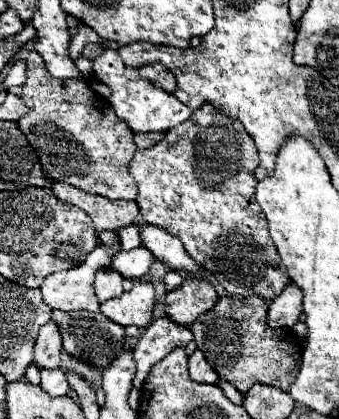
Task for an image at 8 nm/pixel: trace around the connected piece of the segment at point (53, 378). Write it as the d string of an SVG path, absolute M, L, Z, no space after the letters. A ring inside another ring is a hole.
M39 369L41 371L41 389L53 397L61 397L69 393L69 383L65 371L61 369Z

